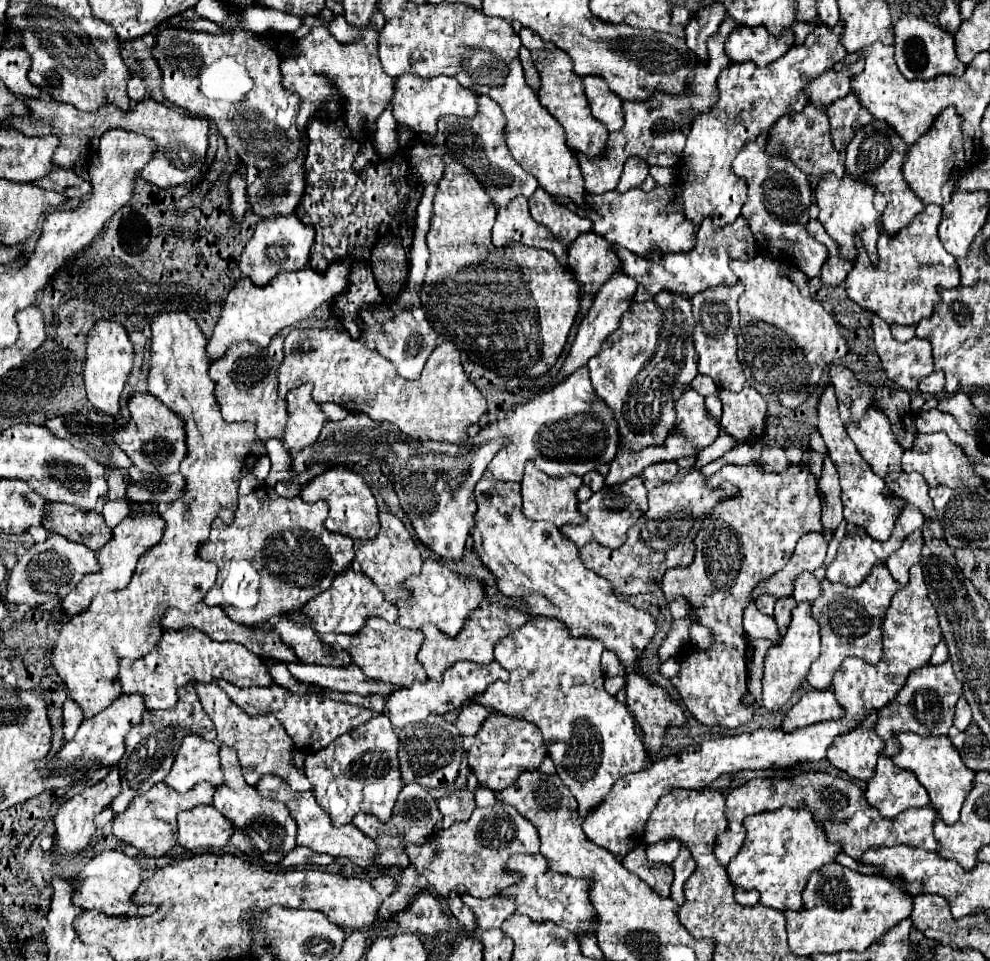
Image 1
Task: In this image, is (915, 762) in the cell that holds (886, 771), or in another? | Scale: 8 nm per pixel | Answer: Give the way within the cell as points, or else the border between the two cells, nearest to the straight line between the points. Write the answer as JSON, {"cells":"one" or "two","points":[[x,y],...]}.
{"cells":"two","points":[[891,757],[892,762],[898,768],[909,770],[916,775],[918,782],[928,791],[931,805]]}

